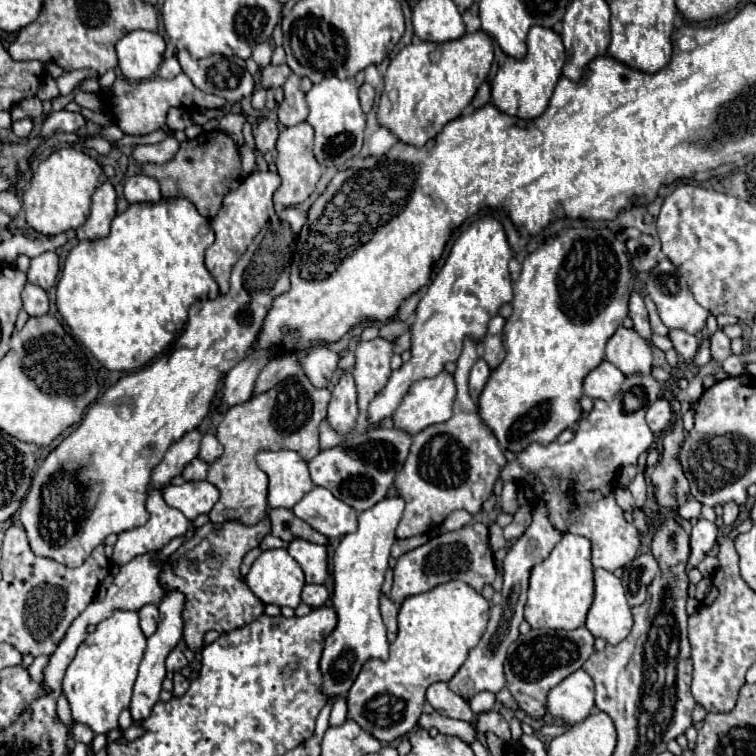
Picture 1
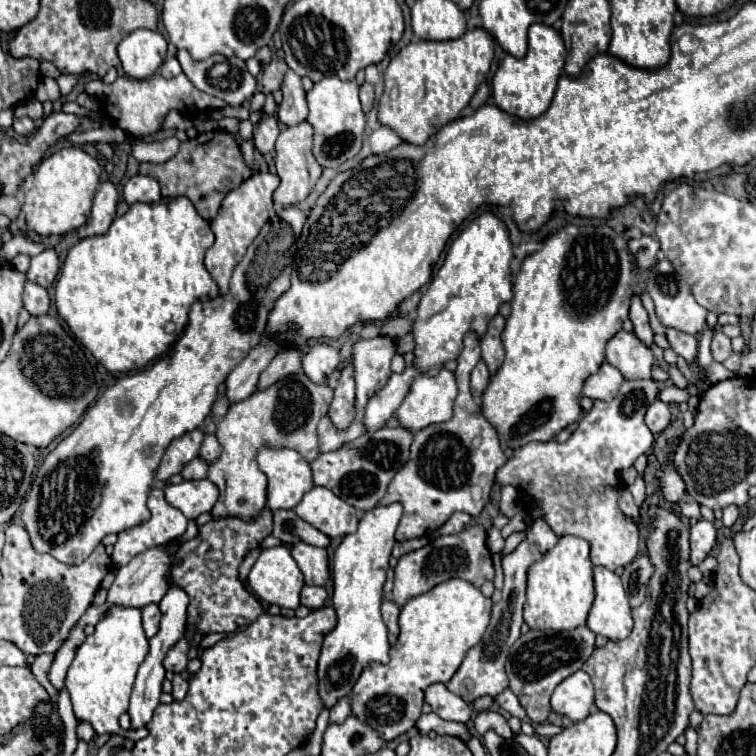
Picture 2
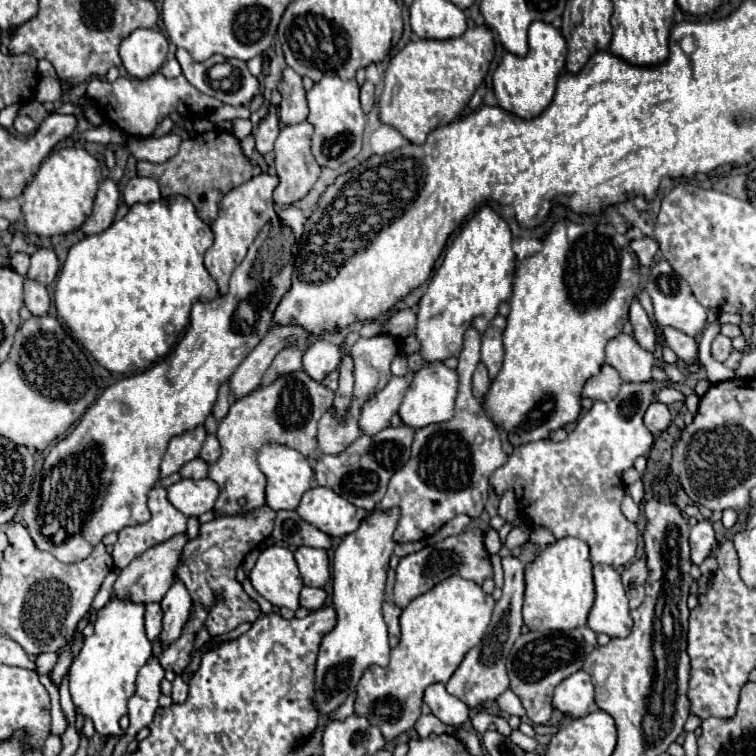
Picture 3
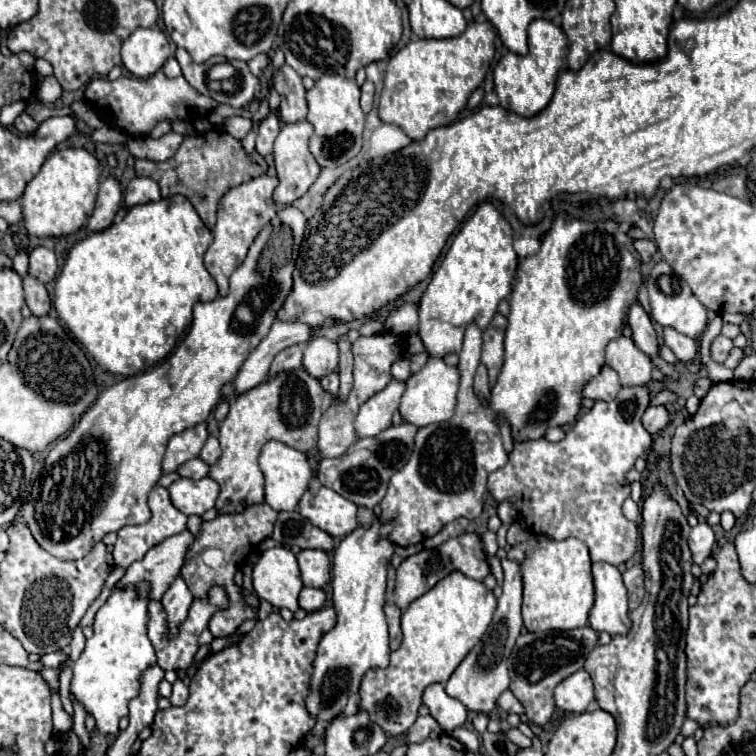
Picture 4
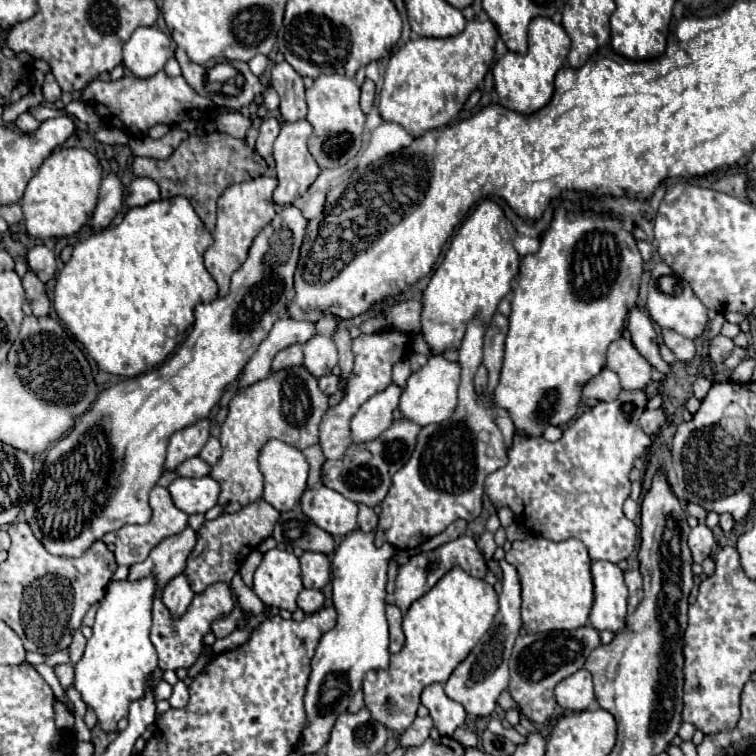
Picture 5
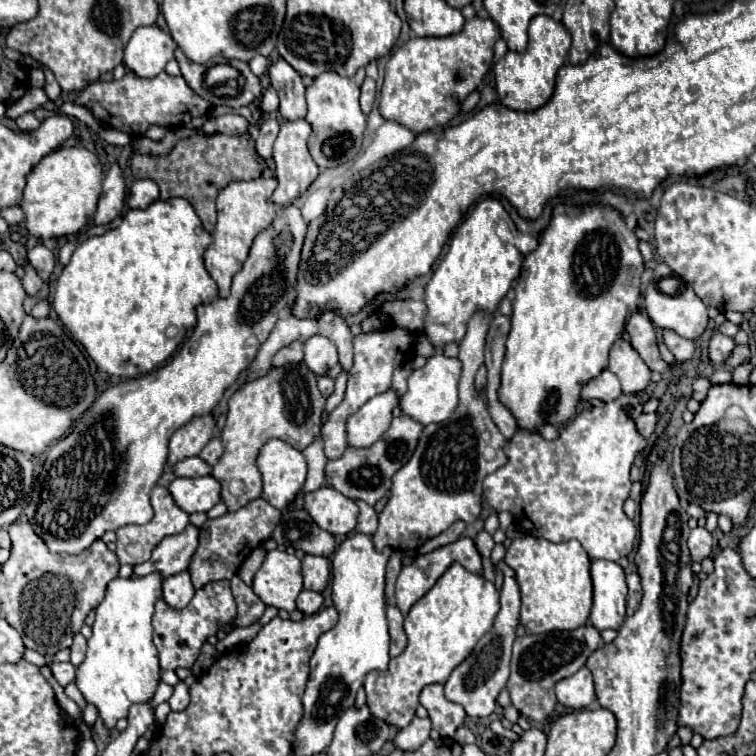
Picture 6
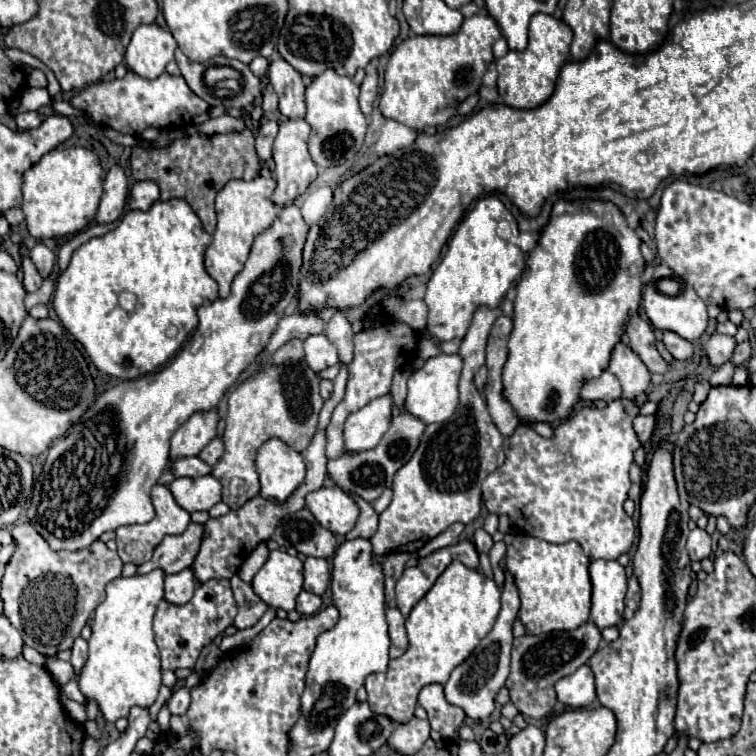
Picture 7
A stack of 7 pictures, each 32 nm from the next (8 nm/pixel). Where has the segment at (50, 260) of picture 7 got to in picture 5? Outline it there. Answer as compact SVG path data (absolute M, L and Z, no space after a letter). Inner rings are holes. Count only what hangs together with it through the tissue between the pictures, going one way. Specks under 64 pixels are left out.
M34 246L28 250L28 266L36 272L42 282L48 282L56 272L56 254L46 246Z

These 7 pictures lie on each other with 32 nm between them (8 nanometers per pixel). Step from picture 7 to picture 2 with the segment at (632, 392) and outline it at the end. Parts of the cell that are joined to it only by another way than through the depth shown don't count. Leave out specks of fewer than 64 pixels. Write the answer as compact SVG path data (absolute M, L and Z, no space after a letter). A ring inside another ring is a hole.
M620 330L606 344L606 362L616 366L624 380L642 380L650 378L654 356L650 348L636 340L634 332Z

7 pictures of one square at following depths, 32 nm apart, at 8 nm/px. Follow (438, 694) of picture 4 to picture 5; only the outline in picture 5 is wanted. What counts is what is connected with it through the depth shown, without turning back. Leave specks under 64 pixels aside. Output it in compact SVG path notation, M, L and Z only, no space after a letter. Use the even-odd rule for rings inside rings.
M430 684L424 688L420 696L422 704L428 708L430 718L434 720L434 728L442 736L452 736L458 726L466 722L466 712L462 704L456 704L444 694L442 684Z

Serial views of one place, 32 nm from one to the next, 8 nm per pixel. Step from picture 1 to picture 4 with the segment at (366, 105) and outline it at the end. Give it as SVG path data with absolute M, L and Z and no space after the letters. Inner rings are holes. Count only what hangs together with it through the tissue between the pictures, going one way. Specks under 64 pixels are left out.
M366 80L362 84L362 98L360 98L360 104L362 104L362 110L368 114L372 110L372 104L374 104L374 84L370 80Z

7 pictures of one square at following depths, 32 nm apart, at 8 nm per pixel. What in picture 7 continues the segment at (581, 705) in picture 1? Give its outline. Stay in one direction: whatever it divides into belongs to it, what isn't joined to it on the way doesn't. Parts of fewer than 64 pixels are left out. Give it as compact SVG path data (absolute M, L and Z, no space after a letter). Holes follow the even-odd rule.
M580 666L574 674L556 682L558 700L570 708L586 708L596 702L594 674L588 666Z

